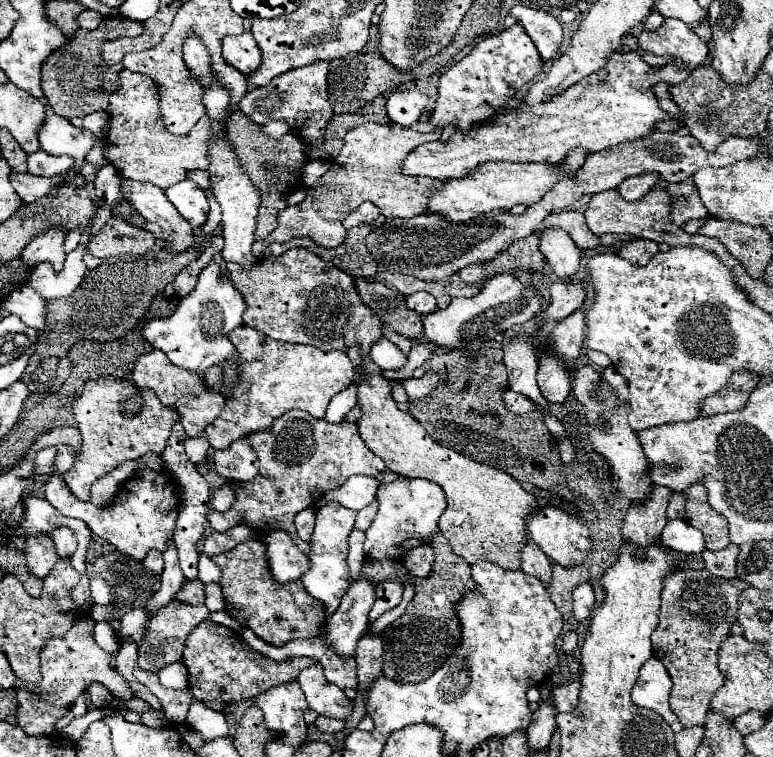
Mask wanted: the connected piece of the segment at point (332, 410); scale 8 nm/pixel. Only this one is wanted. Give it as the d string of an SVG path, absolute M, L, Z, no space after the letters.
M352 385L348 389L344 389L342 393L338 393L330 405L328 405L328 411L326 411L326 421L330 423L338 423L342 421L342 417L354 407L354 399L352 399Z

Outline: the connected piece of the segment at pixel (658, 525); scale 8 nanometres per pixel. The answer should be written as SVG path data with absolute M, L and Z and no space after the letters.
M652 485L648 501L632 503L624 519L622 539L634 541L640 547L648 547L658 541L666 525L666 507L672 493L674 491L670 487Z

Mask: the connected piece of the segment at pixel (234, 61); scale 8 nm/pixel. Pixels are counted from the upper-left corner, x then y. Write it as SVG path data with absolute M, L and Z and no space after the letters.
M246 31L238 37L224 37L222 55L230 65L234 65L244 75L254 73L254 69L258 69L258 65L262 63L258 43L254 41L250 31Z

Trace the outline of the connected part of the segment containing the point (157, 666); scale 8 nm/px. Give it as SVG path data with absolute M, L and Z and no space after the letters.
M172 599L168 603L168 607L158 609L156 613L152 613L150 617L150 625L146 629L144 641L140 645L140 655L138 655L138 665L146 671L154 671L158 673L160 669L164 669L170 663L182 661L182 649L186 645L186 637L190 635L190 631L194 627L198 627L202 621L210 619L210 611L206 609L206 605L186 605L178 599Z

